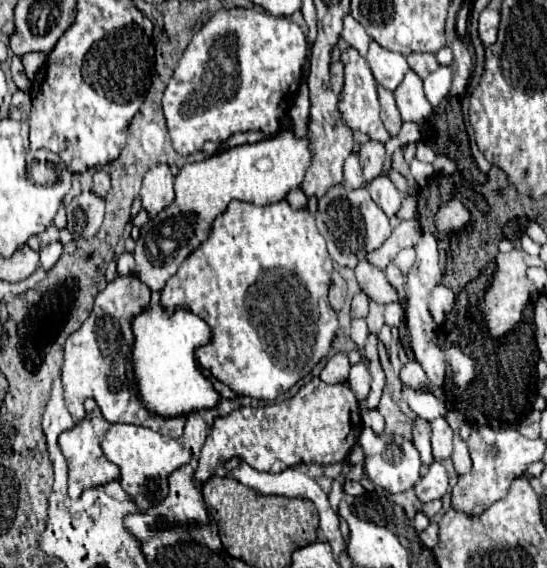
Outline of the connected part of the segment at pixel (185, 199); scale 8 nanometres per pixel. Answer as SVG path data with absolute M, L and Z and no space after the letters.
M288 126L256 144L242 144L202 162L184 164L174 180L174 204L140 228L140 238L134 250L134 274L150 290L160 292L166 280L176 274L184 258L188 258L190 252L208 238L212 220L226 210L230 200L246 200L260 206L280 202L290 188L300 186L310 162L312 150L308 136L298 138L294 126Z

